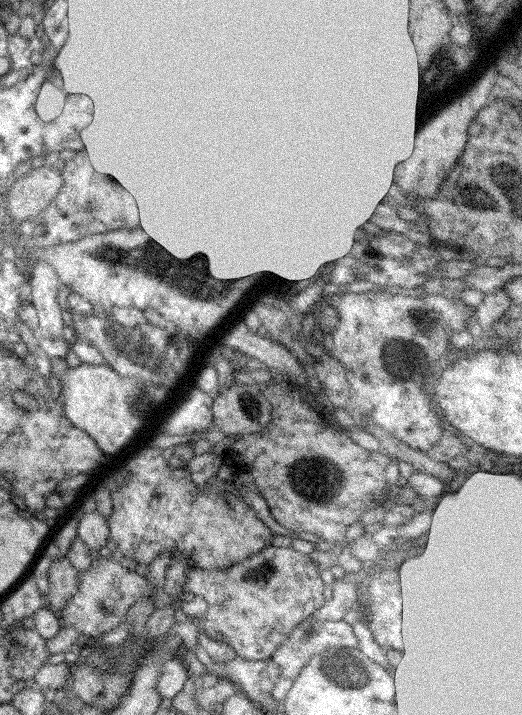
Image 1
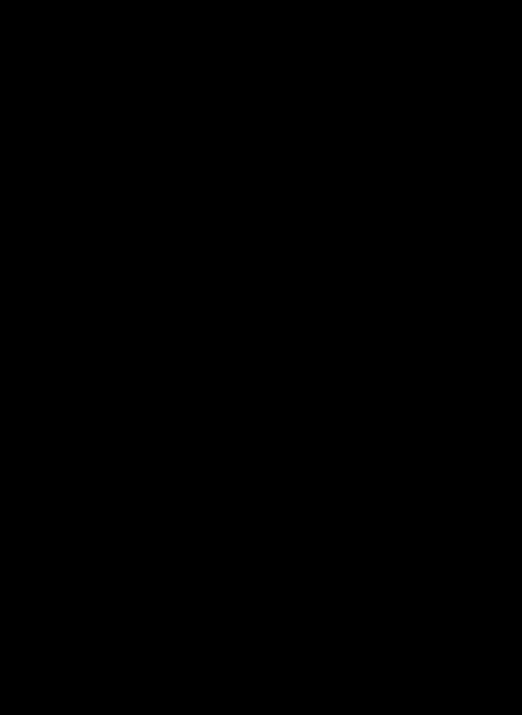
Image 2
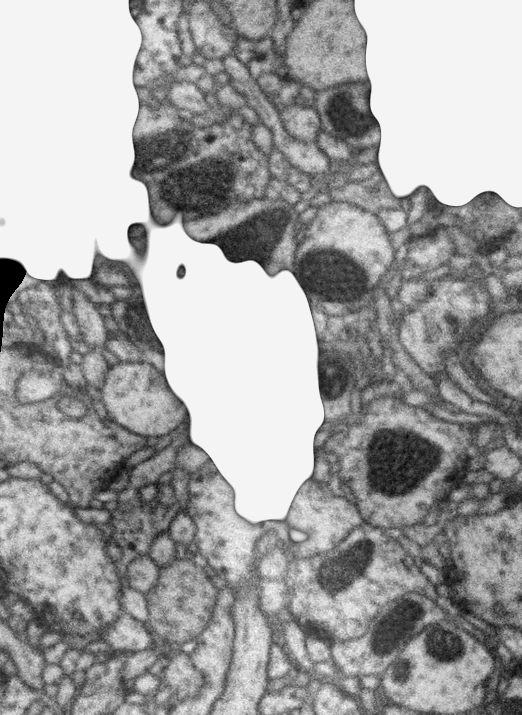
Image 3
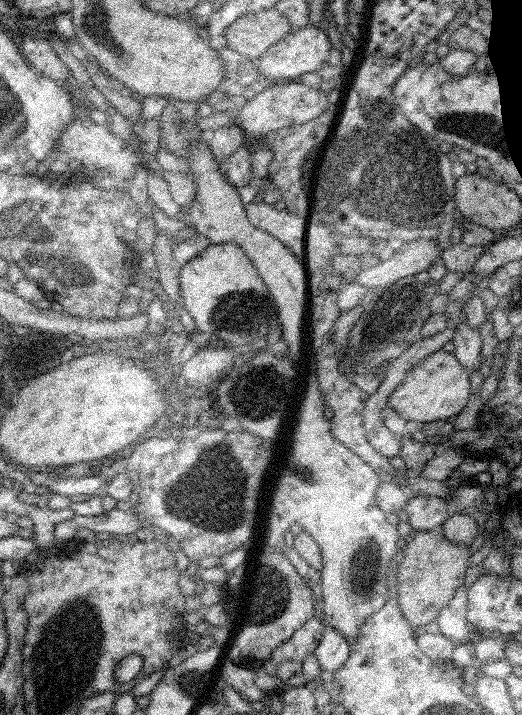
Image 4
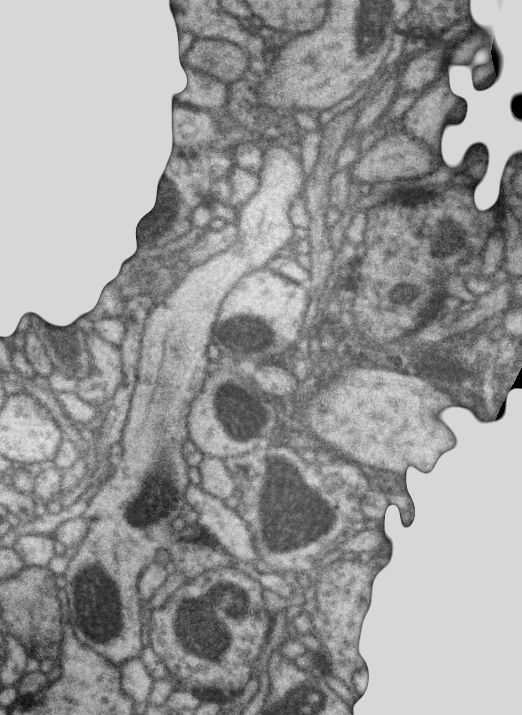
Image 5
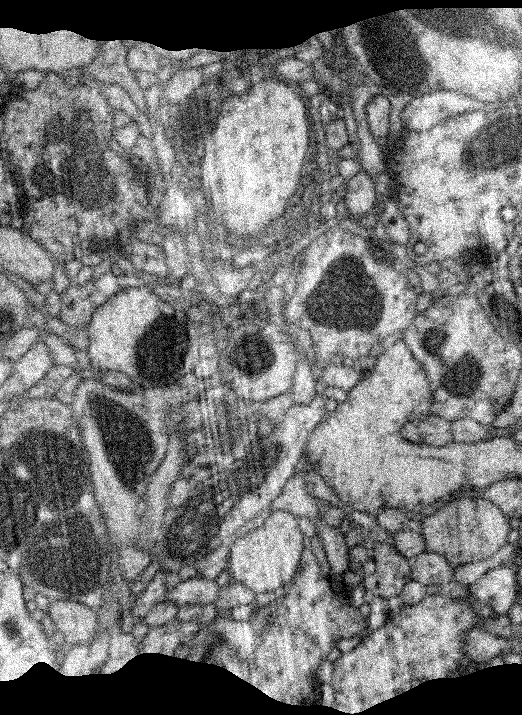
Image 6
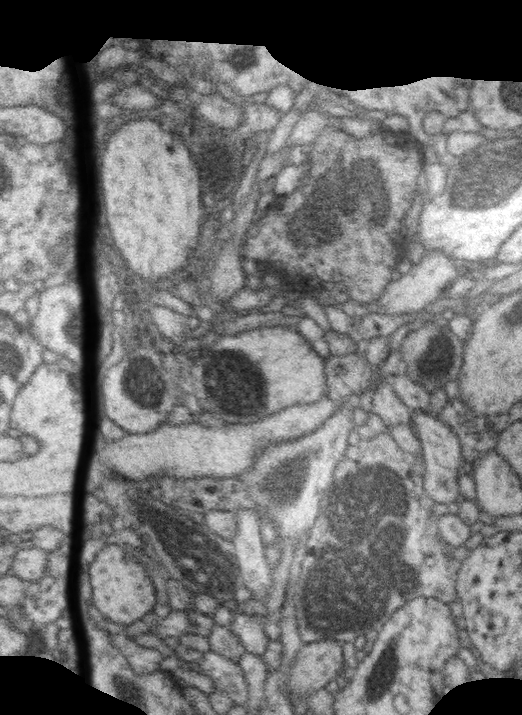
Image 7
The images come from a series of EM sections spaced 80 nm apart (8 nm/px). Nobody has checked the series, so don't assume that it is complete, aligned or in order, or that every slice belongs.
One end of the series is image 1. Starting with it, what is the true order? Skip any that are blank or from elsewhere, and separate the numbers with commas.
1, 3, 6, 7, 4, 5

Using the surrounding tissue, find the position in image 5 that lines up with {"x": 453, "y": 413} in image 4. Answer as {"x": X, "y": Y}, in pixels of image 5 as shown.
{"x": 7, "y": 453}

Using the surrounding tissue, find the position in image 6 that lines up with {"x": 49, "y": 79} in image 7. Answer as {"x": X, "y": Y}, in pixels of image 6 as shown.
{"x": 423, "y": 60}

